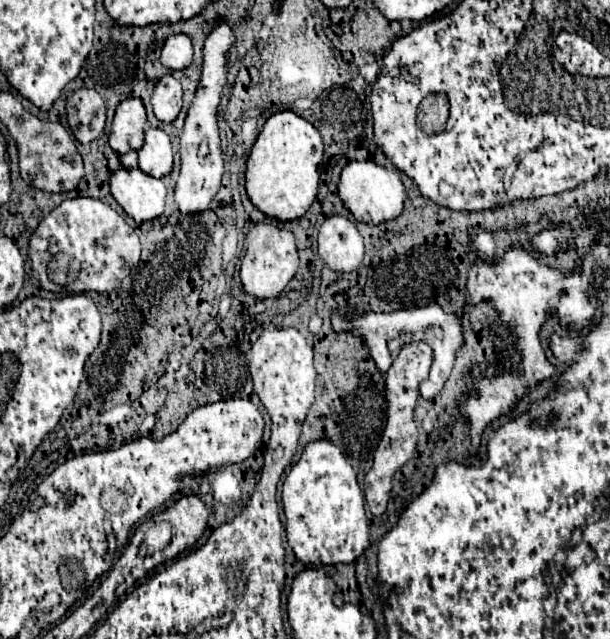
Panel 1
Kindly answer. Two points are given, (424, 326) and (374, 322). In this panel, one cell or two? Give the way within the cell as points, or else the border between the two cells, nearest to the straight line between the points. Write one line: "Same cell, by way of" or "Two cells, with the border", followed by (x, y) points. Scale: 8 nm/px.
Same cell, by way of (401, 321)

